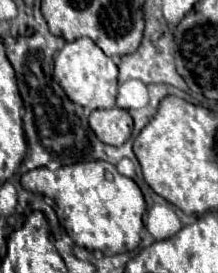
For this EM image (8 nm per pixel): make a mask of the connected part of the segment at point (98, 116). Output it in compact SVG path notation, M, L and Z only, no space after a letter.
M96 109L90 115L90 129L96 133L100 141L106 145L120 147L132 133L134 121L126 109Z

